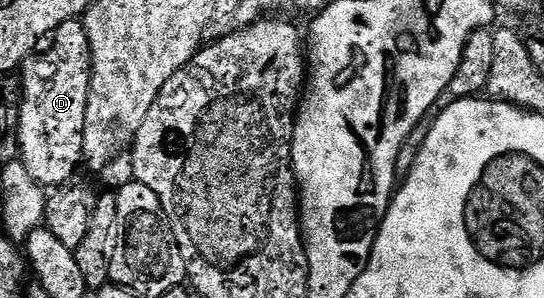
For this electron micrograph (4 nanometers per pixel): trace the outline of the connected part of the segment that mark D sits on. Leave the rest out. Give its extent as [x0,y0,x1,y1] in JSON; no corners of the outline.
[19,19,90,189]

